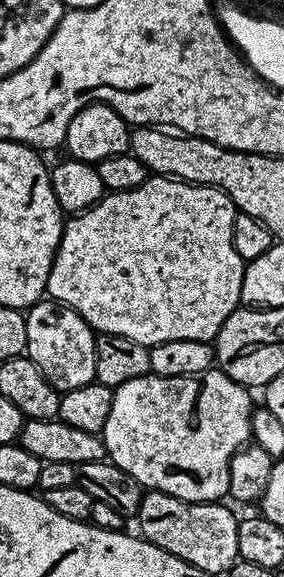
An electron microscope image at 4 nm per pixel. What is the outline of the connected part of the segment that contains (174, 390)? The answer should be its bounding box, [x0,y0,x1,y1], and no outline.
[103,370,255,504]

